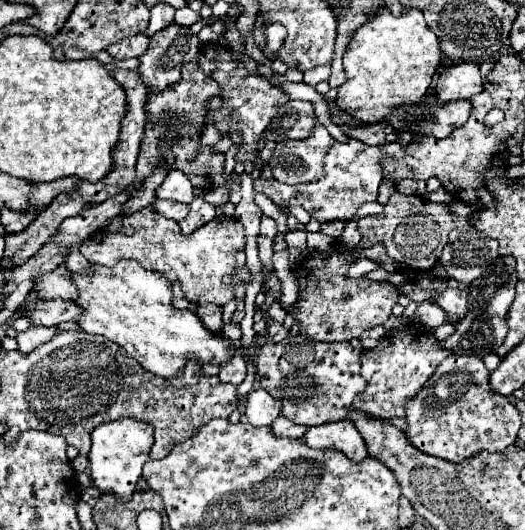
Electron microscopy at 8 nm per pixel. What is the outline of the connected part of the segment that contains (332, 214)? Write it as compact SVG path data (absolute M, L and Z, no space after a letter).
M348 139L348 143L336 143L330 147L326 155L326 175L320 181L314 183L302 183L302 185L282 185L274 179L256 179L254 191L268 195L278 207L292 207L302 205L312 219L320 223L328 221L350 221L358 207L366 201L376 201L378 187L382 183L382 167L378 159L382 157L404 157L400 143L384 143L378 147L364 145L356 139Z

